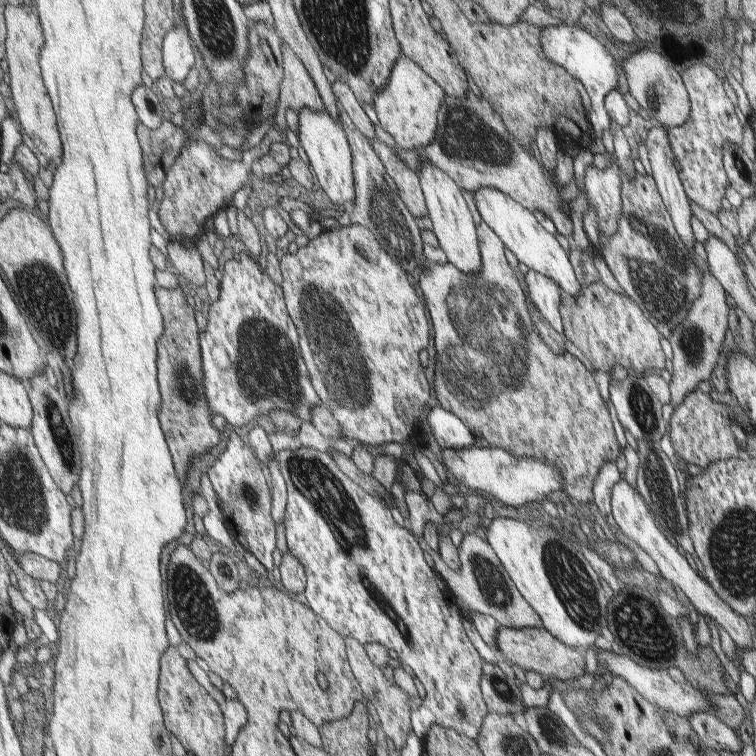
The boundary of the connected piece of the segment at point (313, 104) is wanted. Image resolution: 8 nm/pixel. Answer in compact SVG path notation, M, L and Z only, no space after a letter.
M283 42L285 80L281 84L281 102L279 108L285 112L287 108L297 113L301 108L321 111L324 106L319 92L315 90L313 80L309 78L305 66L295 56L292 46Z

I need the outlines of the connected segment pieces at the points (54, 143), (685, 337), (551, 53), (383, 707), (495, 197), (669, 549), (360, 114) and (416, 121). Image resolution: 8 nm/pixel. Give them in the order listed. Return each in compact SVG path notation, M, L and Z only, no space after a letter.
M13 4L7 6L5 16L8 28L6 60L9 68L9 86L12 91L11 105L14 117L17 117L20 127L32 140L35 148L48 160L55 162L55 158L61 158L61 154L63 154L63 144L59 138L55 110L53 110L51 98L47 94L47 88L45 88L45 82L41 76L41 66L39 66L39 52L45 44L39 16L31 6Z
M706 268L705 274L701 276L701 294L699 294L699 298L693 300L693 306L689 308L685 322L682 322L681 327L678 327L681 332L673 330L672 337L667 338L673 354L673 358L671 358L673 372L670 374L670 383L668 384L672 408L683 402L685 394L699 389L698 383L709 381L721 350L724 332L727 329L728 306L726 297L719 282Z
M577 24L546 26L540 30L539 40L541 54L544 54L549 62L561 66L571 78L577 78L577 82L581 82L590 100L589 122L593 126L594 137L599 140L601 134L609 129L610 122L605 112L604 97L617 86L617 68L613 56L603 48L601 42L597 42L591 34L587 34L585 29L581 30Z
M351 636L345 637L345 646L348 647L349 666L352 670L357 684L361 688L364 699L371 702L377 713L377 726L386 734L389 746L399 753L399 750L406 744L408 733L411 732L411 711L409 709L409 697L397 684L385 680L381 669L371 664L367 658L364 646Z
M491 187L477 189L473 194L476 195L475 212L478 217L493 230L493 234L501 240L503 246L517 258L518 262L525 264L529 270L551 279L559 286L561 293L575 296L580 291L581 286L571 269L567 254L555 237L537 223L529 210L500 190Z
M621 477L619 482L611 487L611 516L615 520L621 533L634 542L645 554L651 557L655 562L659 573L662 575L662 580L670 586L674 585L685 594L687 600L693 605L697 613L709 616L713 622L716 622L729 638L733 640L737 649L751 649L753 638L751 638L751 630L747 627L747 622L744 618L737 614L726 602L723 602L707 581L697 576L697 573L690 567L686 558L683 558L677 548L671 546L665 539L664 524L653 520L649 515L648 506L637 491L633 490L629 484Z
M336 80L330 86L336 102L341 104L341 108L345 110L345 114L349 116L349 120L353 122L355 128L363 133L369 141L374 139L373 124L371 124L367 114L361 109L361 103L356 98L354 92L349 90L347 84L339 80Z
M405 55L391 67L387 84L373 98L373 110L379 124L393 138L401 150L422 149L433 142L435 136L435 114L446 94L421 67Z

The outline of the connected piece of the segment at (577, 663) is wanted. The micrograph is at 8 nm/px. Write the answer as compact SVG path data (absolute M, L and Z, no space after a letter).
M498 627L495 646L500 659L511 666L518 666L523 672L533 671L542 678L555 678L563 682L584 674L583 651L565 646L565 643L553 638L553 635L543 627L523 628L523 630Z

